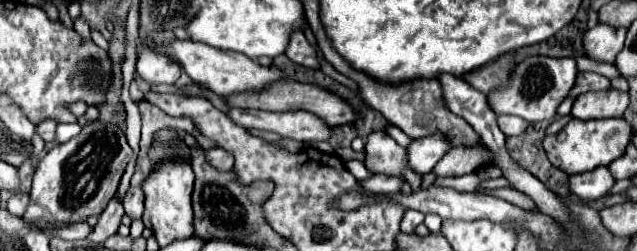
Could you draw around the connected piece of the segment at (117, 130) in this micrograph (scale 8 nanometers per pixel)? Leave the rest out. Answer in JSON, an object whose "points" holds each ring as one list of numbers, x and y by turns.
{"points":[[103,121,85,125,79,135,75,135,67,143,55,145,39,161,39,167,33,175,31,203,23,219,33,225,37,221,41,229,49,229,49,225,59,227,85,221,91,215,101,215,111,197,115,197,115,191,131,157,133,149,129,147,125,131,119,125]]}

